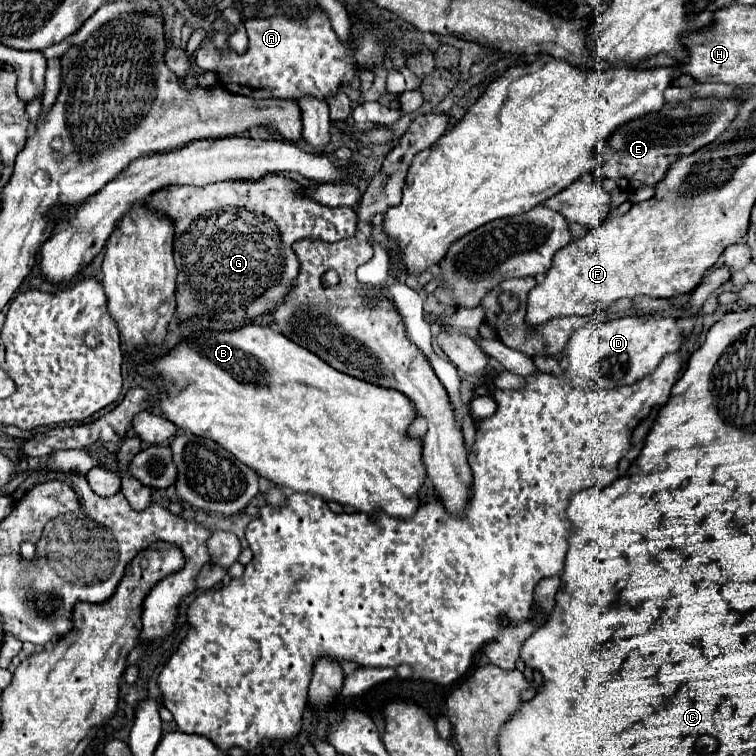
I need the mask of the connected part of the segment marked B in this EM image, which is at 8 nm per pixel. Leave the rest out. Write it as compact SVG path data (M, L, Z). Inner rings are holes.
M247 324L233 332L203 332L173 348L165 358L141 366L139 372L145 378L159 377L160 407L177 428L213 438L227 452L237 456L237 460L279 486L291 488L293 492L315 494L327 502L333 500L369 516L385 512L397 520L409 520L423 504L423 440L407 434L407 428L417 418L413 402L399 390L383 388L335 370L269 326ZM257 370L265 370L259 384Z

